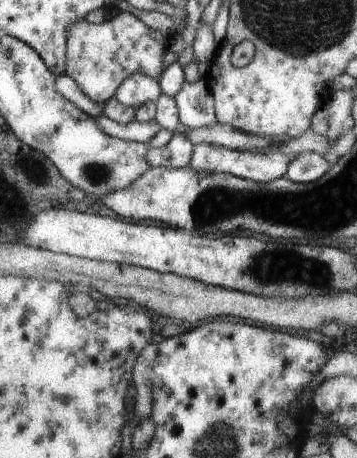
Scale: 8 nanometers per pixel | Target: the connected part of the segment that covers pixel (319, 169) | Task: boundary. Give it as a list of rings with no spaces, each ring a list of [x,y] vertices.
[[[303,152],[297,155],[287,167],[283,178],[295,183],[307,184],[323,176],[329,170],[329,163],[314,152]]]

